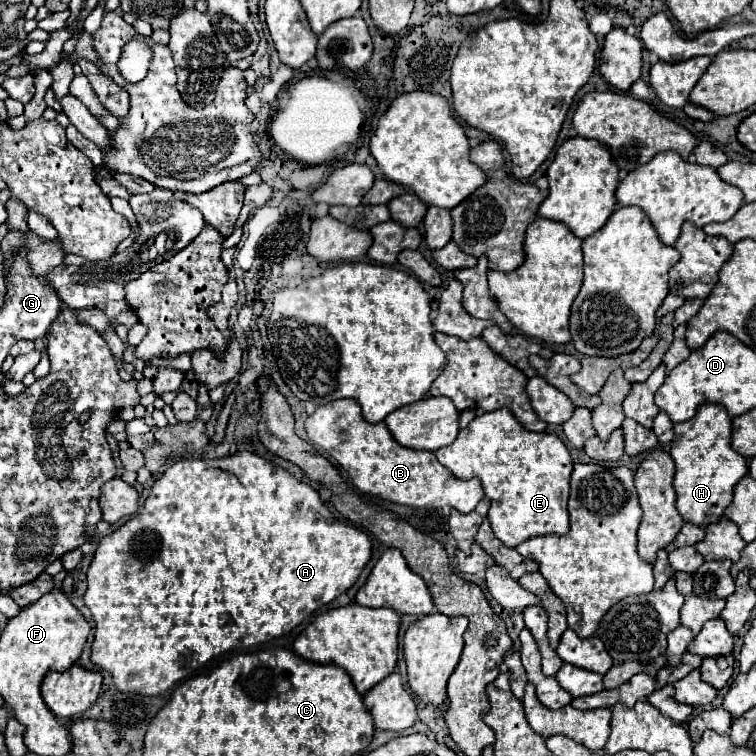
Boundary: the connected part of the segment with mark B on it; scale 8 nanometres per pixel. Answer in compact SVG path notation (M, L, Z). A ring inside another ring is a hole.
M338 399L318 407L306 419L306 431L314 445L328 451L348 473L352 483L368 495L388 499L398 505L410 507L454 507L462 513L470 513L484 497L478 479L456 479L446 467L442 467L432 451L414 451L402 447L390 435L384 423L368 423L360 413L360 405L354 399Z

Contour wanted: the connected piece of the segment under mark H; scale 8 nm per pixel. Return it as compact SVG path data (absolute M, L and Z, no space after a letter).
M704 403L690 421L674 425L670 455L676 463L676 509L688 523L706 527L718 521L724 509L732 503L732 491L736 483L748 473L746 459L732 449L730 433L732 419L718 403Z

